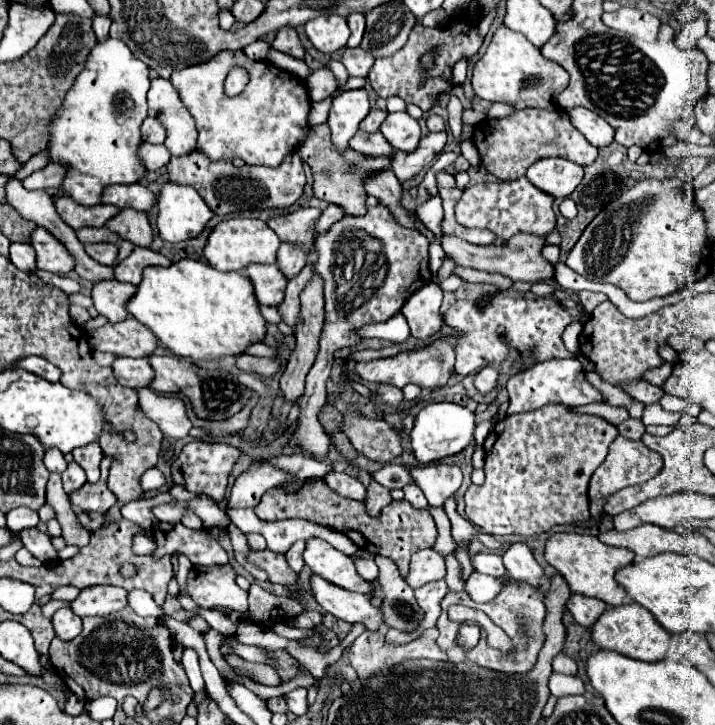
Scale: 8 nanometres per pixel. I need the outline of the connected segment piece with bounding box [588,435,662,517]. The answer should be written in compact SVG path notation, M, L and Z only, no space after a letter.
M618 435L610 445L610 453L604 459L604 463L590 477L588 493L590 493L590 513L592 513L592 517L602 515L602 501L608 495L612 495L612 493L616 493L624 487L638 485L638 483L644 483L644 481L652 479L654 475L660 473L660 467L662 467L662 457L656 451L648 449L642 441L630 441L630 439Z

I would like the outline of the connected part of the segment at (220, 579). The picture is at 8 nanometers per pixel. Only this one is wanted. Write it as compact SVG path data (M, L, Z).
M232 565L192 567L186 579L186 595L202 609L230 607L234 611L248 611L248 593L236 585L236 571Z

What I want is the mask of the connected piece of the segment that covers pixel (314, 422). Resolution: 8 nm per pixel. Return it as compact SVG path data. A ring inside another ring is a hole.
M384 205L370 207L362 217L344 217L332 225L332 231L316 239L318 261L314 269L324 279L326 297L326 321L320 335L320 351L316 363L306 377L306 393L300 399L300 429L294 435L294 445L324 457L328 455L330 437L324 433L318 411L326 403L326 381L330 377L334 351L344 347L356 347L362 337L354 331L368 323L382 323L394 317L410 293L420 289L424 281L430 281L428 269L428 241L418 231L408 231L392 221ZM424 263L424 277L420 265Z

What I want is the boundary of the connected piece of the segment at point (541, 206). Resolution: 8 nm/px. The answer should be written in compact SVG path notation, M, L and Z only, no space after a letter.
M526 177L508 183L480 183L464 189L458 201L458 223L474 229L490 229L502 239L510 239L518 233L548 237L556 229L552 203L554 199L550 195L544 195L544 191L534 189Z

